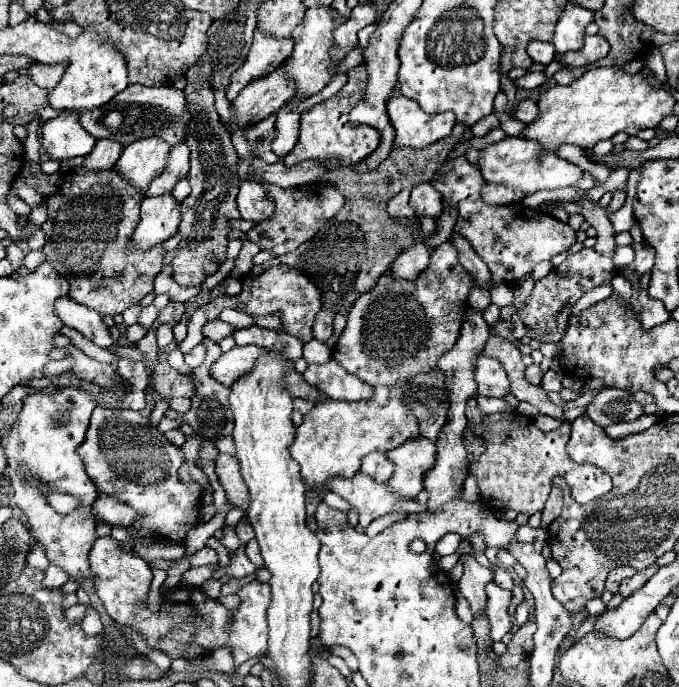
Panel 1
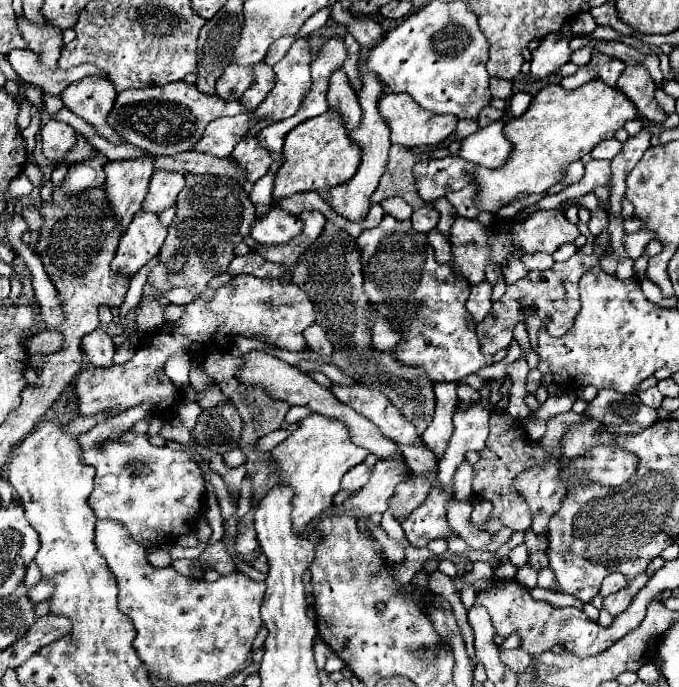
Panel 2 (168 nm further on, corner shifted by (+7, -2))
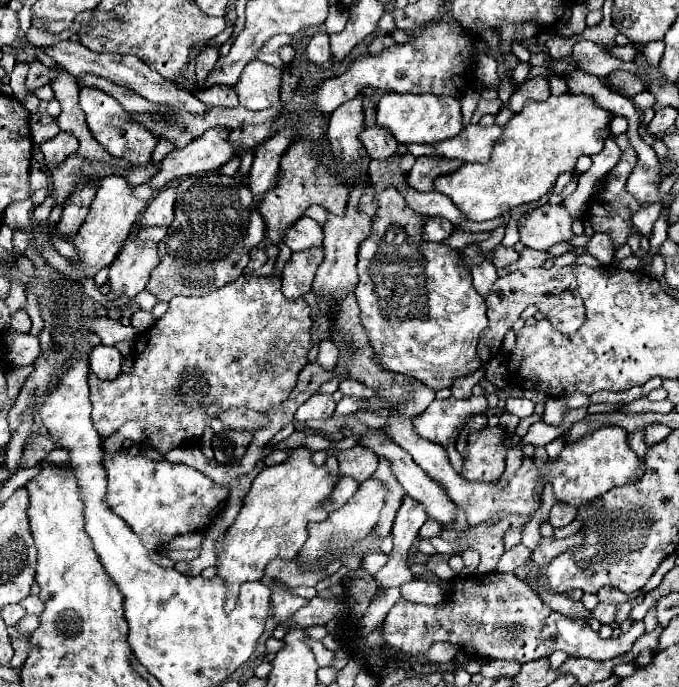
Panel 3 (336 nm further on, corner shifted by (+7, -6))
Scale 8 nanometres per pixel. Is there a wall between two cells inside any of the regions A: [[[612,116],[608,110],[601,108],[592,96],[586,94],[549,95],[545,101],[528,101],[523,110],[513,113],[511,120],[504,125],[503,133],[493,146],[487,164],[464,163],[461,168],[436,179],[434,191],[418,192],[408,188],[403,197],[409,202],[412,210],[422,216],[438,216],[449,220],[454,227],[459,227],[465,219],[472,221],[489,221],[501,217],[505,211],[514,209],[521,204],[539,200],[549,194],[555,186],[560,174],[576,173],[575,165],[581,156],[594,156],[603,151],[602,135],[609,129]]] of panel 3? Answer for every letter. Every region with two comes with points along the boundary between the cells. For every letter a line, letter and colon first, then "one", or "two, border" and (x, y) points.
A: two, border (434, 191), (444, 193), (466, 218)

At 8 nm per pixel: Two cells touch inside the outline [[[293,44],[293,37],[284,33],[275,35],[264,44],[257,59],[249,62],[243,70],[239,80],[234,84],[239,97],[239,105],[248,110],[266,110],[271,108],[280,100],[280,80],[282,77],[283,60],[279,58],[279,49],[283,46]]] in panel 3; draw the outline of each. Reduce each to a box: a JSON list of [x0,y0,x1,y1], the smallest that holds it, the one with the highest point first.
[[257,33,293,69],[234,60,282,110]]

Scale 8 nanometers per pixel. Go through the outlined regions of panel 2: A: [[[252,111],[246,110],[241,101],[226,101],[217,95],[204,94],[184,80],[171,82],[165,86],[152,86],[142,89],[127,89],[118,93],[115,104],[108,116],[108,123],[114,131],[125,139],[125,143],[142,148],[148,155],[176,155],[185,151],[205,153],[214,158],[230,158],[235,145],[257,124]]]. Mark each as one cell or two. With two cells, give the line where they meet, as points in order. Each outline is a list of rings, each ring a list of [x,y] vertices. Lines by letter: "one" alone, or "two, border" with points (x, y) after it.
A: two, border (245, 110), (213, 119), (192, 146), (193, 150)

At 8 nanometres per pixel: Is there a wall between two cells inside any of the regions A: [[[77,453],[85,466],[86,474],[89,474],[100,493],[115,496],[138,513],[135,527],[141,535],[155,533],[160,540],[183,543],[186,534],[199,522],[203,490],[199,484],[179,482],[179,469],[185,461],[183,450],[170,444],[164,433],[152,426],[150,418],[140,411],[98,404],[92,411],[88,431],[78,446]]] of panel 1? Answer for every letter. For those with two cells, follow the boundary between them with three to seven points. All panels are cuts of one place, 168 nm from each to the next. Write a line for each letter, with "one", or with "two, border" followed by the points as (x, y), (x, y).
A: one

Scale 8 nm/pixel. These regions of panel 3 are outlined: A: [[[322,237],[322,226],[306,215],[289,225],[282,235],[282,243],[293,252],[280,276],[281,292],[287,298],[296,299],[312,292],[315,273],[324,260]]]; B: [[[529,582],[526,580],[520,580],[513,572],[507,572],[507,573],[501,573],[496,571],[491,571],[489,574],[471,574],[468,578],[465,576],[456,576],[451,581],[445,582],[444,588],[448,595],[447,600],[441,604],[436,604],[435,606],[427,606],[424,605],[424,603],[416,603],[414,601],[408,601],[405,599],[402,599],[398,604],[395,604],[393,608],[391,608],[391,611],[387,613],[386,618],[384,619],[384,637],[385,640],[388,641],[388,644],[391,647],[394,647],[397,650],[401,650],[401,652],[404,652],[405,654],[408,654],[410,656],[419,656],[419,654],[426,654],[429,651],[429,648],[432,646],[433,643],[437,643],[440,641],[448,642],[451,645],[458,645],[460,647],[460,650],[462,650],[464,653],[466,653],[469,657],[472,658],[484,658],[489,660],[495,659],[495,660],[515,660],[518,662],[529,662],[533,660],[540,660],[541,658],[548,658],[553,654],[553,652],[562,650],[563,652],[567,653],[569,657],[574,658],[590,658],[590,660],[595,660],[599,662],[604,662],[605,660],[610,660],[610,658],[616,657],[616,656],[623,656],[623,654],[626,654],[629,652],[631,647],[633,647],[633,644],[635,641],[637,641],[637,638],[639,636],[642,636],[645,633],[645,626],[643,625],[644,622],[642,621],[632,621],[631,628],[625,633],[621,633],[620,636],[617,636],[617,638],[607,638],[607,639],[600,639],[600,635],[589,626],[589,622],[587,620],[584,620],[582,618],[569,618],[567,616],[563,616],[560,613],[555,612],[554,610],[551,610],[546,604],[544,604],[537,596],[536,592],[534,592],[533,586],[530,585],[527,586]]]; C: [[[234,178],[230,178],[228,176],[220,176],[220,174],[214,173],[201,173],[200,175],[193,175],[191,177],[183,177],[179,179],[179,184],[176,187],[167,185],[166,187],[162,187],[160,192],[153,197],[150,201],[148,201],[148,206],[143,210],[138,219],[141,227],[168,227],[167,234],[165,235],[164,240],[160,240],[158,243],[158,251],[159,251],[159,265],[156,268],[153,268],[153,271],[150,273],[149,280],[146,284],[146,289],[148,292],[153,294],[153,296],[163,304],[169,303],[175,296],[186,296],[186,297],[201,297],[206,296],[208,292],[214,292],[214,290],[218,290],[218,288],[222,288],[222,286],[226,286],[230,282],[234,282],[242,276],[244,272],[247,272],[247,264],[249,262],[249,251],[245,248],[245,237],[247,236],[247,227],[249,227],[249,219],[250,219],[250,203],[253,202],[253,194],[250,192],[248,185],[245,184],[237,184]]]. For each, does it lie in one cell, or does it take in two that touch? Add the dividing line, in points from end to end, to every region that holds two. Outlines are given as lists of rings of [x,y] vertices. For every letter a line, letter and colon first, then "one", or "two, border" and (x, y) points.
A: two, border (321, 246), (311, 246), (293, 253)
B: one
C: two, border (176, 187), (173, 218), (168, 227)

